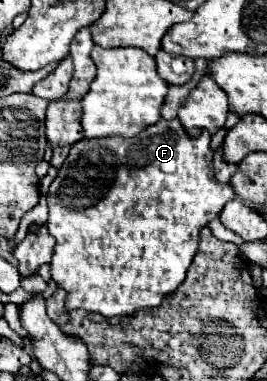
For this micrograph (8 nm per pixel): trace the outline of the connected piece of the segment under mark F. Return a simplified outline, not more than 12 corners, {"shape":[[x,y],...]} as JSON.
{"shape":[[211,135],[83,139],[47,193],[65,311],[133,317],[235,199]]}

